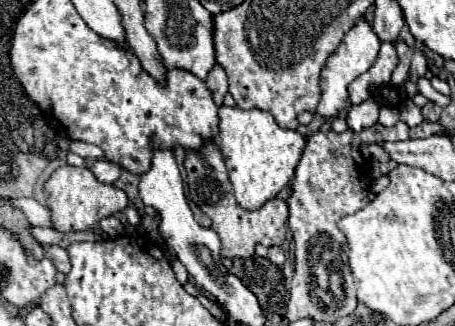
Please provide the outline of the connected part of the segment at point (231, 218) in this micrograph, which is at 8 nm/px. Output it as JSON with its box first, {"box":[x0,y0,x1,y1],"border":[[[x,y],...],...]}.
{"box":[185,141,287,257],"border":[[[205,141],[201,149],[187,149],[185,157],[185,169],[187,169],[187,183],[189,183],[189,195],[191,199],[199,205],[199,209],[213,221],[211,229],[221,237],[221,257],[253,257],[255,245],[261,243],[265,247],[273,245],[283,245],[285,235],[287,235],[287,203],[283,199],[271,199],[259,209],[243,209],[237,205],[235,195],[233,195],[233,185],[229,183],[229,173],[221,155],[221,149],[215,141]]]}

